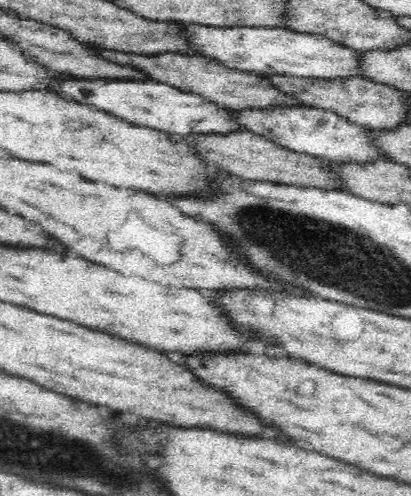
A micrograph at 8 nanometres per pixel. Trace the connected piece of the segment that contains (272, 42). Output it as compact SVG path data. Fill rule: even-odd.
M185 24L185 36L191 38L195 48L203 50L203 57L215 58L227 67L239 68L267 76L285 75L311 79L349 79L363 76L363 54L357 48L337 43L337 40L325 35L313 35L293 29L264 29L264 27L228 27L213 28Z

